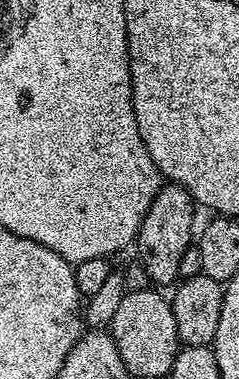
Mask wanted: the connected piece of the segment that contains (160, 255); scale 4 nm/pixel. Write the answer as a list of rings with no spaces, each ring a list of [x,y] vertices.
[[[172,182],[162,183],[161,188],[155,194],[155,198],[151,202],[151,206],[139,226],[135,241],[136,248],[138,247],[137,252],[135,252],[136,259],[141,261],[143,270],[147,270],[150,285],[161,286],[157,284],[169,284],[168,286],[173,286],[178,283],[181,276],[179,262],[183,262],[183,254],[186,248],[190,247],[195,240],[195,228],[193,232],[193,208],[195,209],[193,195],[182,184],[174,184]]]

